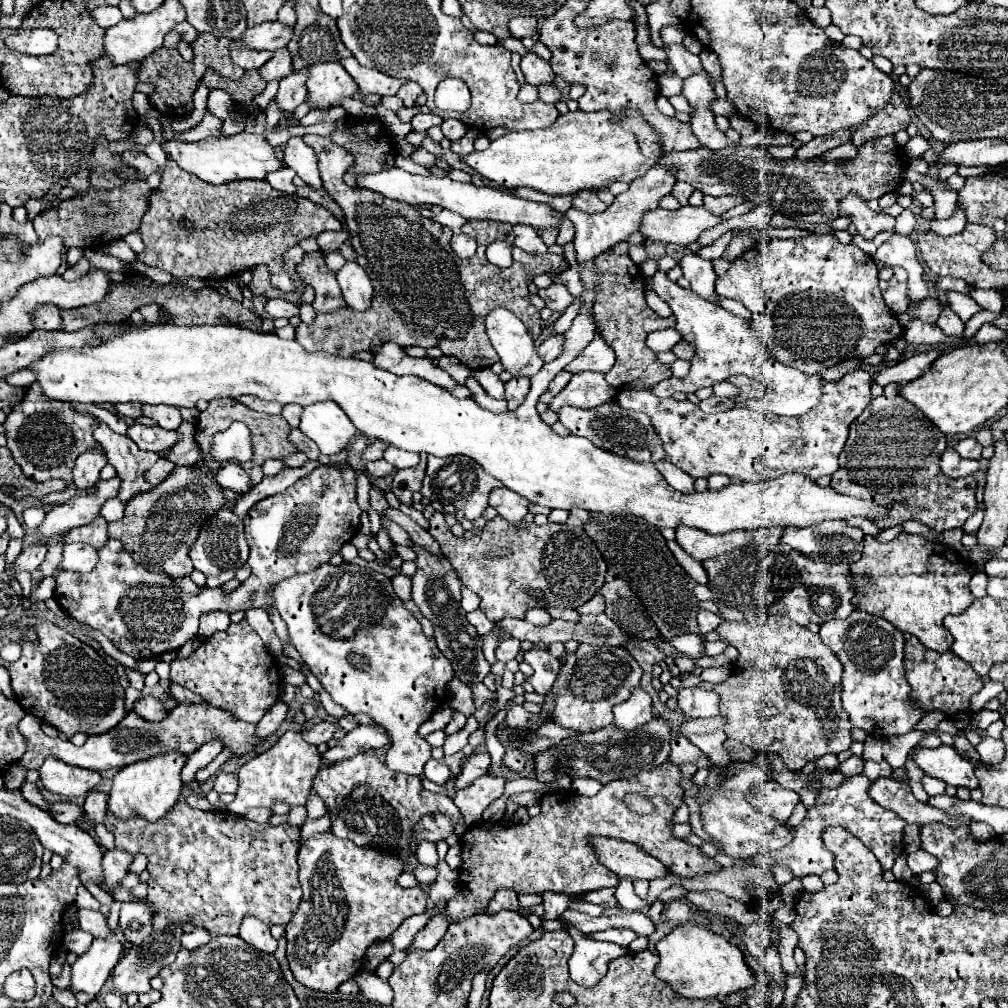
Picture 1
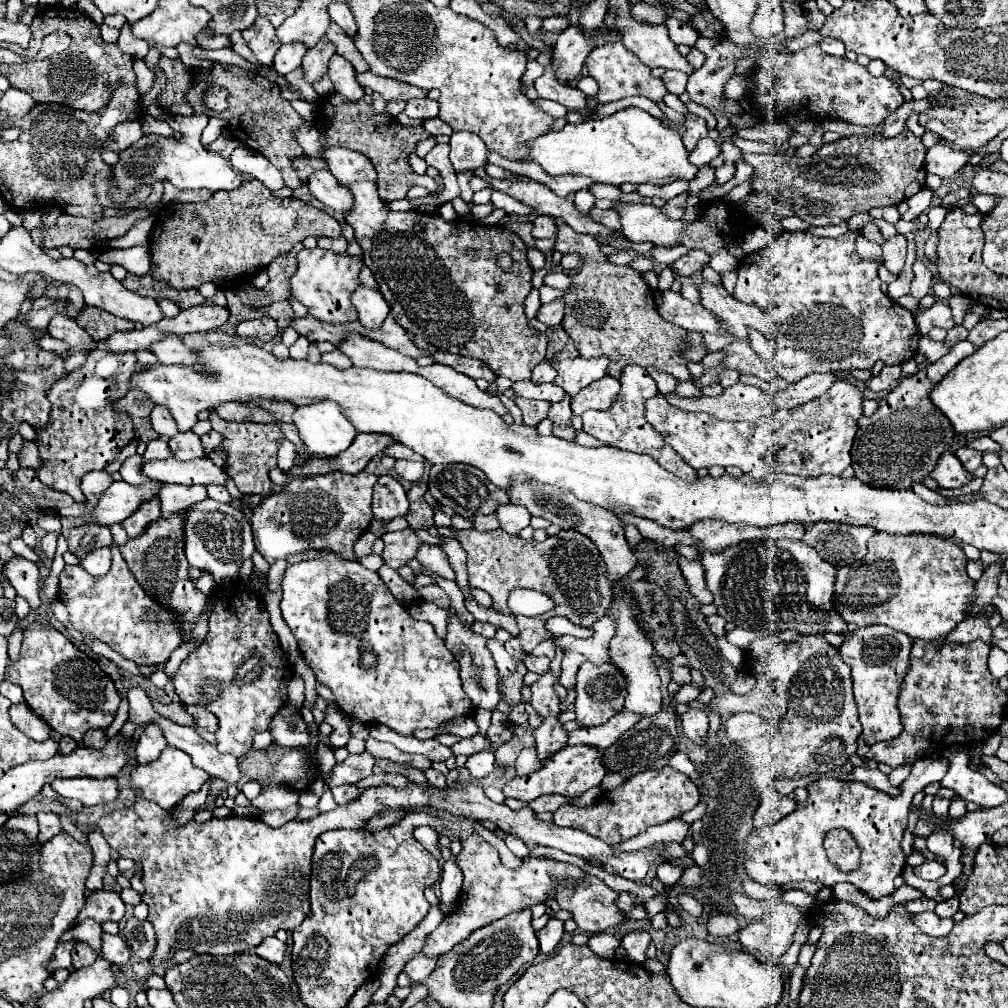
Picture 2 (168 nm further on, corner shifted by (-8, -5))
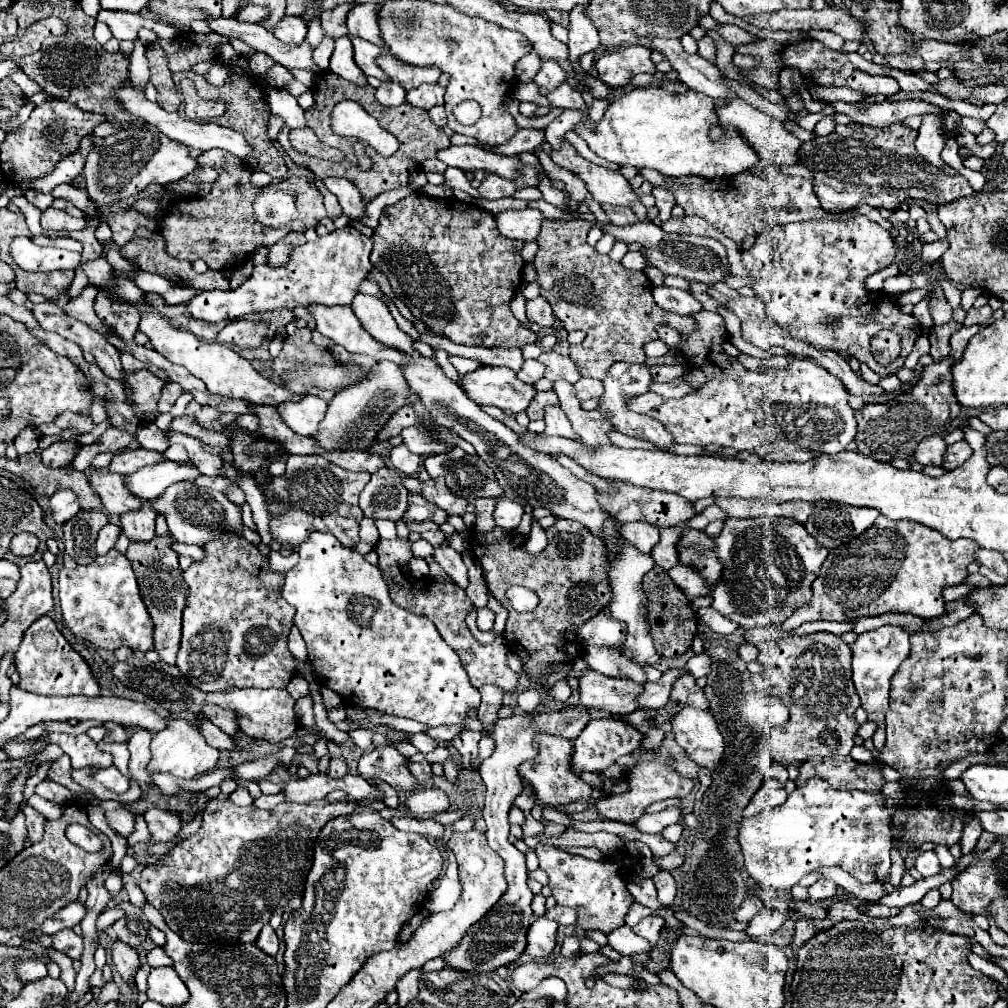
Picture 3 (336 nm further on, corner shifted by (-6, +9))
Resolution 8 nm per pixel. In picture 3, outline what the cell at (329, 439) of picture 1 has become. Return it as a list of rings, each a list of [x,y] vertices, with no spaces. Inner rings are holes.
[[[304,396],[300,402],[282,402],[276,410],[288,428],[300,436],[310,436],[326,416],[326,402],[316,396]]]

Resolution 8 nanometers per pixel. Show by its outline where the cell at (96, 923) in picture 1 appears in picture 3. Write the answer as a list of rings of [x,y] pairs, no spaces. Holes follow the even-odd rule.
[[[116,940],[114,948],[112,948],[112,960],[114,960],[114,966],[120,972],[122,980],[128,986],[134,986],[134,976],[140,968],[138,952],[134,948],[130,948],[128,944],[120,944],[120,940]]]

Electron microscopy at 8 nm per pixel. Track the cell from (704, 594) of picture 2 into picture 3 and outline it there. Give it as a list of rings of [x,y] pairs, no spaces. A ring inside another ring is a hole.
[[[678,564],[674,568],[668,570],[668,574],[672,576],[672,580],[676,582],[676,586],[688,596],[688,598],[696,598],[696,596],[706,596],[710,594],[710,588],[706,584],[706,580],[692,568]]]

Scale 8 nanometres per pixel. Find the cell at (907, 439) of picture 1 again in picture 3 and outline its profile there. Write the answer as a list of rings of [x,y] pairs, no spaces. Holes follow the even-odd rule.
[[[940,360],[924,368],[916,386],[906,394],[896,394],[894,400],[886,404],[868,404],[856,414],[858,422],[858,450],[880,462],[890,462],[890,458],[906,458],[914,452],[920,440],[932,434],[946,432],[946,426],[960,414],[960,402],[954,394],[952,384],[952,364],[954,360]]]

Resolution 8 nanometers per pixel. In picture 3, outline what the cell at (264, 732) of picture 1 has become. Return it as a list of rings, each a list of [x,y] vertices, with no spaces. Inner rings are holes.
[[[272,552],[270,554],[270,568],[274,568],[276,572],[288,572],[298,564],[298,552],[292,552],[290,556],[282,556],[280,552]]]

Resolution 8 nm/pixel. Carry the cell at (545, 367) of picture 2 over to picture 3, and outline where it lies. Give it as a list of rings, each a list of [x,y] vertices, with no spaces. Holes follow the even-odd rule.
[[[526,360],[524,366],[520,368],[520,372],[516,372],[516,376],[518,376],[518,380],[522,380],[526,384],[534,384],[544,376],[544,368],[538,360]]]

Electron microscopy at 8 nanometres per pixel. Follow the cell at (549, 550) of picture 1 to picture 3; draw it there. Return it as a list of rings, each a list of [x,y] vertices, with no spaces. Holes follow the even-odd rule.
[[[556,520],[556,524],[546,530],[546,536],[548,546],[538,556],[526,554],[516,534],[504,534],[500,528],[494,528],[490,534],[474,532],[470,538],[472,552],[482,566],[488,590],[508,610],[504,630],[508,650],[520,656],[522,674],[534,684],[540,684],[544,674],[552,674],[554,664],[572,664],[580,658],[582,644],[577,639],[578,626],[594,618],[610,602],[608,558],[602,538],[594,536],[576,520]],[[516,584],[530,588],[540,598],[532,612],[516,612],[510,606],[506,590]]]

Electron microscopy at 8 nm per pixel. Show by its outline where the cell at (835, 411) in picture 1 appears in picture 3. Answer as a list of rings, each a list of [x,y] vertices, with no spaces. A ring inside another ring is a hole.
[[[718,312],[694,314],[696,330],[682,334],[682,352],[692,366],[706,375],[706,382],[684,398],[662,398],[654,392],[630,400],[628,408],[658,420],[678,444],[710,444],[748,450],[762,460],[806,462],[820,454],[838,454],[856,436],[856,418],[848,406],[842,382],[810,360],[792,360],[784,368],[748,370],[722,350],[726,342],[724,318]]]

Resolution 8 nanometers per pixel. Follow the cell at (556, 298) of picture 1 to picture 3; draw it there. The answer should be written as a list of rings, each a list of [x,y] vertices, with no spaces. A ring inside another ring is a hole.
[[[542,296],[526,302],[526,318],[528,318],[528,322],[538,324],[540,328],[550,328],[554,324],[552,308],[546,300],[542,300]]]

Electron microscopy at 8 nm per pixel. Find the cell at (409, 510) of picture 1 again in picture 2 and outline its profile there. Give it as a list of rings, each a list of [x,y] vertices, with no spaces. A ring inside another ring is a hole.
[[[438,536],[440,542],[442,542],[442,550],[446,552],[448,560],[450,560],[450,566],[454,568],[456,572],[456,584],[460,586],[462,592],[466,592],[468,588],[468,574],[466,574],[466,552],[462,550],[460,542],[454,540],[454,538],[446,538],[446,536]]]

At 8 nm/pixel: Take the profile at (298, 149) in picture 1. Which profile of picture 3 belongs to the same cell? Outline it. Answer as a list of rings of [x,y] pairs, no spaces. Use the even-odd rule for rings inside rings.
[[[326,178],[324,184],[338,198],[344,214],[350,218],[350,224],[360,222],[366,216],[366,206],[362,204],[362,196],[352,182],[348,182],[346,178]]]

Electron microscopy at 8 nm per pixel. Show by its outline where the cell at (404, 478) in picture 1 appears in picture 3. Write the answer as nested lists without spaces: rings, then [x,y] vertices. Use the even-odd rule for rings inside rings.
[[[410,494],[408,496],[408,510],[404,514],[404,522],[432,520],[436,524],[444,524],[446,518],[448,518],[448,514],[444,510],[440,510],[434,504],[426,502],[422,496],[418,496],[418,494]]]

